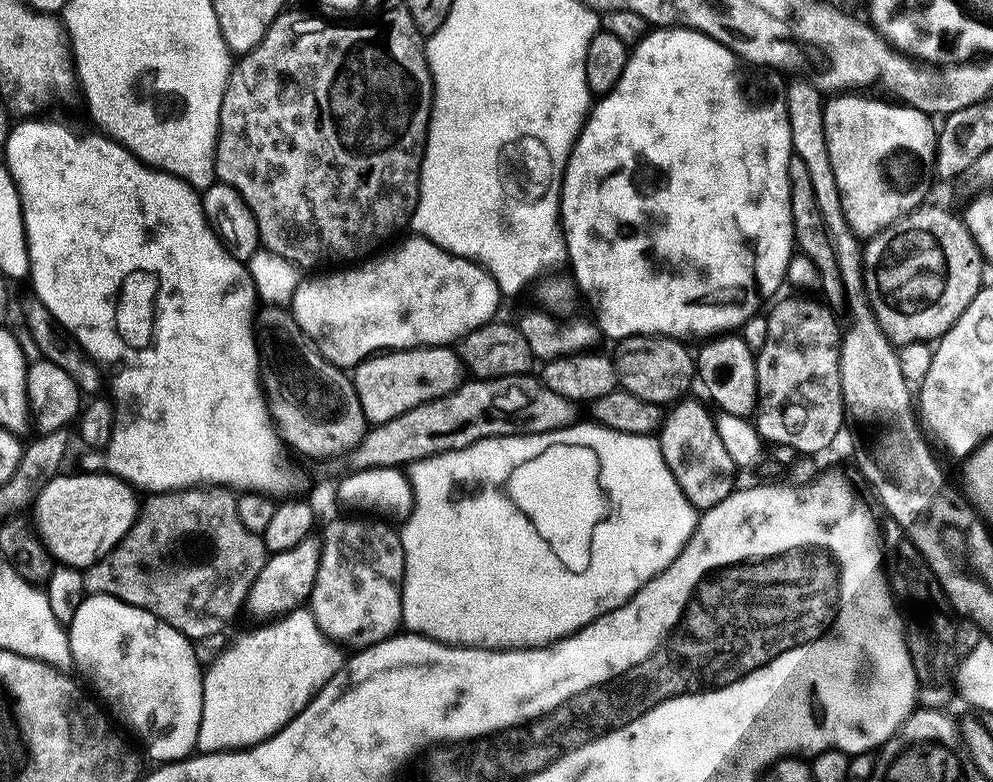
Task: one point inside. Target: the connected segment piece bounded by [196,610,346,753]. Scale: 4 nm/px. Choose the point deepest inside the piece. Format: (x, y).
(255, 688)

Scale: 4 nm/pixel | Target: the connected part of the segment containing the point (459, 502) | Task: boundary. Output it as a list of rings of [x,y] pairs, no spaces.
[[[577,422],[557,432],[529,436],[491,436],[465,448],[413,460],[410,464],[412,482],[412,512],[399,529],[404,551],[403,627],[417,636],[428,636],[440,644],[455,644],[458,648],[543,648],[565,636],[573,636],[602,614],[620,608],[646,582],[650,582],[686,546],[694,534],[698,510],[682,494],[670,466],[662,458],[660,441],[655,435],[620,433],[597,422]]]

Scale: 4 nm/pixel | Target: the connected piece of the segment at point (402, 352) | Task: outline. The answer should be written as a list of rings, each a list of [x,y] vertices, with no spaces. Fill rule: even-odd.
[[[448,346],[401,348],[368,357],[356,365],[351,378],[364,419],[375,426],[398,418],[398,414],[406,414],[406,410],[414,410],[414,406],[422,406],[422,402],[450,394],[464,383],[466,369],[460,361],[459,351]]]

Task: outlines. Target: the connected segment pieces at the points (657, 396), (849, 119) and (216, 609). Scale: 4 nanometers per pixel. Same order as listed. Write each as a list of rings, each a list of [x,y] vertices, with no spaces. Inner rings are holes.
[[[627,336],[625,340],[619,341],[615,345],[614,363],[616,366],[616,383],[621,389],[636,395],[646,402],[652,402],[661,406],[671,406],[681,398],[689,395],[688,387],[691,386],[692,380],[697,379],[696,362],[693,353],[688,353],[687,343],[671,336]]]
[[[836,94],[825,103],[824,129],[826,150],[830,154],[830,167],[842,200],[842,214],[853,237],[871,238],[895,220],[921,207],[932,188],[936,167],[937,125],[926,113],[905,107],[900,102],[887,104],[884,100],[871,100],[868,94]]]
[[[219,486],[181,488],[157,492],[139,505],[136,521],[130,530],[98,562],[83,569],[84,590],[90,596],[113,596],[130,606],[138,606],[154,614],[162,622],[174,626],[183,636],[195,642],[218,634],[245,607],[248,591],[254,586],[262,566],[269,558],[261,533],[246,530],[238,518],[236,496]]]

